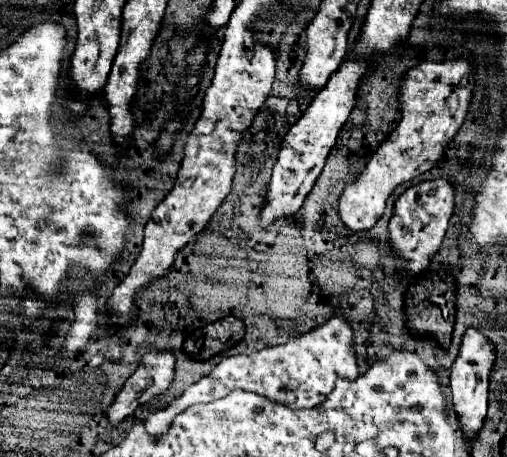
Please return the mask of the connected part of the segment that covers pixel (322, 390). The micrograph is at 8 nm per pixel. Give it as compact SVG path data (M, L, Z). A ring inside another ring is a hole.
M336 307L322 325L312 327L310 331L292 337L284 345L264 347L250 355L232 355L222 357L222 361L200 381L186 387L184 393L174 399L168 407L150 411L146 419L146 427L150 433L164 433L172 423L172 417L194 403L208 403L228 395L232 389L244 389L254 393L264 393L274 401L290 405L294 409L310 409L320 405L326 395L334 389L336 377L358 377L358 359L354 351L354 329L350 319Z

